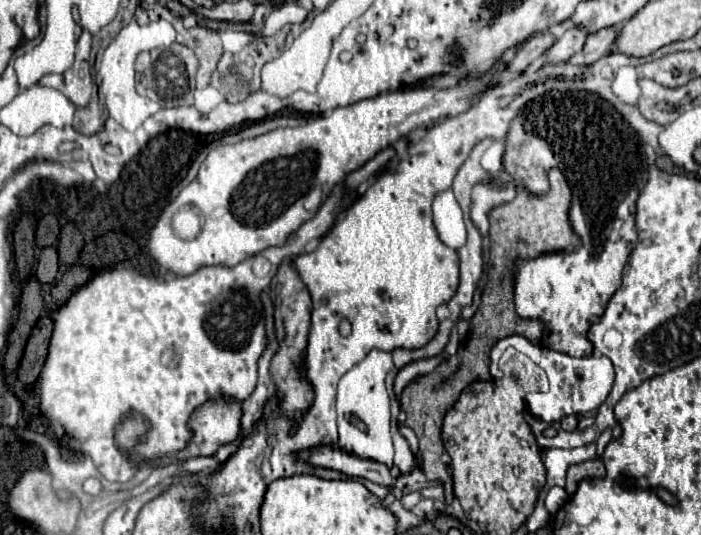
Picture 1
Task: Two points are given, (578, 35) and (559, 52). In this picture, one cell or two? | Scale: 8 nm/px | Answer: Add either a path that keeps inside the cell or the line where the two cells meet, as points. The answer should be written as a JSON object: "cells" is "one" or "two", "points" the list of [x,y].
{"cells":"one","points":[[572,31]]}

